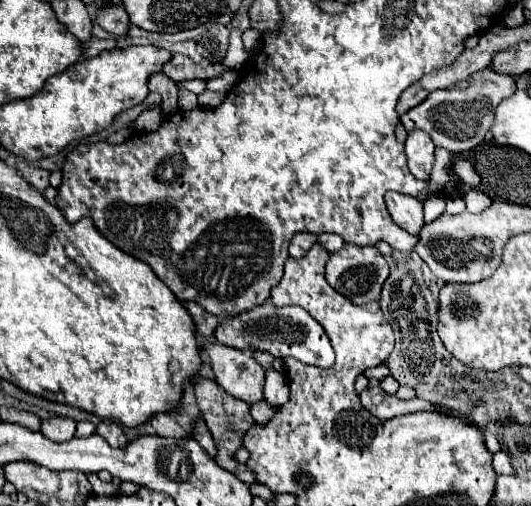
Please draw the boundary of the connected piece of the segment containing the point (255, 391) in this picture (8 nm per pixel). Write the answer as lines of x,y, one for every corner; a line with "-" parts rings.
204,343
200,353
210,359
216,383
224,391
246,403
256,403
264,399
264,369
256,365
250,353
218,343

